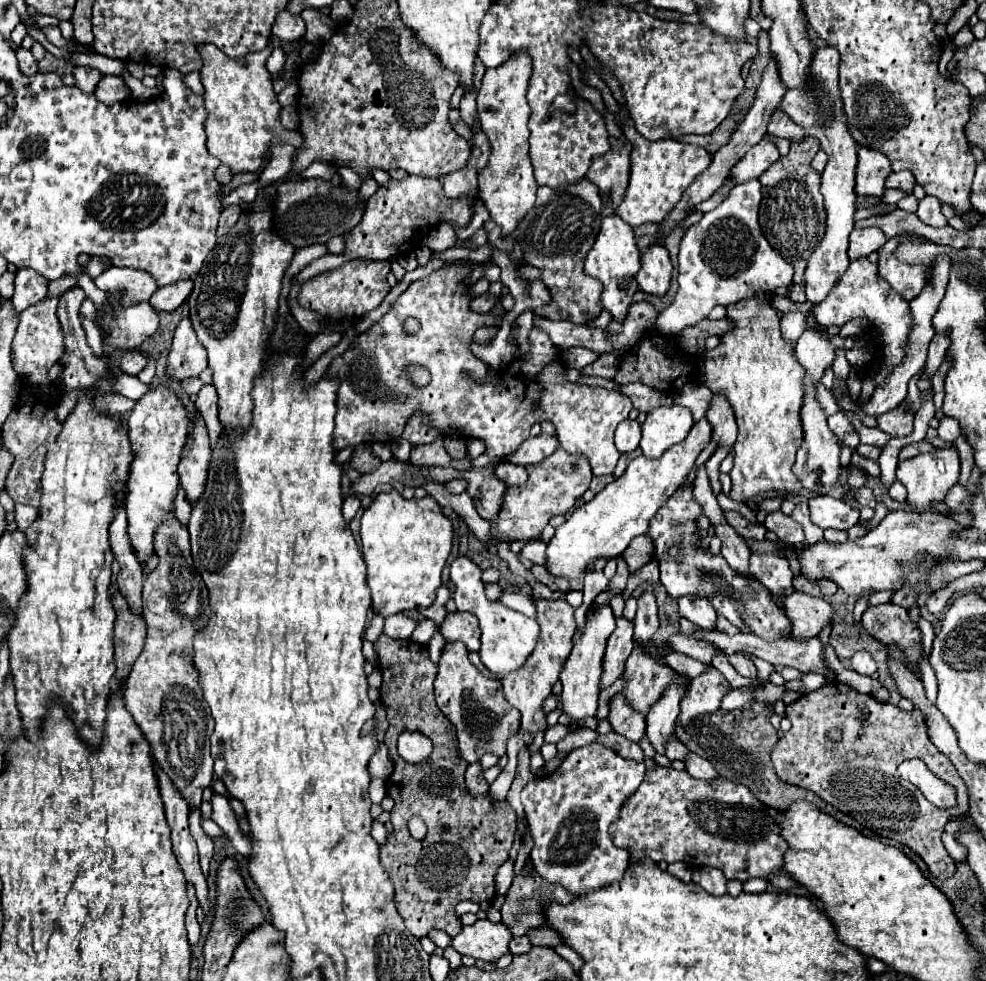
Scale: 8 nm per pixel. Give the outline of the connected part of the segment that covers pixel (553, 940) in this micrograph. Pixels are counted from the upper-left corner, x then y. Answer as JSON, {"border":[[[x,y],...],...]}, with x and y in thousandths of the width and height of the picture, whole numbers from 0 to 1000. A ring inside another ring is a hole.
{"border":[[[549,944],[545,948],[539,948],[534,954],[539,958],[539,964],[565,964],[565,962],[571,962],[567,952],[563,948],[559,948],[557,944]]]}

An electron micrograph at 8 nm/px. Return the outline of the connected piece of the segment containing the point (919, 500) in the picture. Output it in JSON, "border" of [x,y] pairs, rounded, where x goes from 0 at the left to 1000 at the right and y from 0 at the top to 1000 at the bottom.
{"border":[[[950,457],[938,463],[930,463],[924,469],[912,471],[910,489],[914,489],[920,497],[920,512],[930,518],[942,518],[946,510],[956,510],[965,495],[973,489],[973,461],[965,457]]]}

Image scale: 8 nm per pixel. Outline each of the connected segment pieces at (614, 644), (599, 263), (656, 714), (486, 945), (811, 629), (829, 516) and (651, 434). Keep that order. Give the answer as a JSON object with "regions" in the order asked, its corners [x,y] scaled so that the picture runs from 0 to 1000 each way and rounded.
{"regions":[[[[626,630],[626,640],[618,648],[616,663],[612,669],[612,687],[608,701],[620,699],[626,691],[630,691],[634,683],[634,673],[642,663],[642,636],[634,630]]],[[[614,206],[610,234],[605,239],[603,251],[599,253],[599,257],[593,263],[593,279],[610,285],[610,290],[612,290],[612,314],[616,314],[626,328],[634,326],[634,320],[642,308],[642,300],[648,296],[646,285],[644,285],[648,273],[650,273],[650,257],[646,253],[642,232],[622,216],[618,206]]],[[[681,697],[674,701],[670,712],[656,726],[656,752],[668,769],[674,769],[676,752],[685,750],[685,734],[689,730],[689,716],[695,707],[693,697]]],[[[484,938],[480,944],[470,944],[470,948],[459,954],[457,964],[468,975],[480,975],[490,981],[504,981],[510,972],[516,970],[516,946],[508,940],[502,942],[498,938]]],[[[806,601],[796,610],[796,628],[804,636],[804,650],[820,652],[827,650],[837,636],[841,636],[843,618],[835,610],[825,610]]],[[[823,506],[820,508],[820,522],[823,532],[831,538],[847,538],[847,540],[861,540],[871,532],[871,520],[863,518],[855,510],[843,506]]],[[[668,414],[658,418],[650,434],[650,459],[656,467],[668,467],[676,457],[697,446],[703,434],[703,424],[695,414]]]]}

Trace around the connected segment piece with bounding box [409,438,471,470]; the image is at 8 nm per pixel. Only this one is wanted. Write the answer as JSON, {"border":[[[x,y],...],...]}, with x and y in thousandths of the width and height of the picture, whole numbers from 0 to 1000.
{"border":[[[443,446],[435,453],[423,455],[423,459],[417,461],[415,471],[423,473],[423,475],[459,475],[459,477],[466,477],[466,479],[474,479],[478,475],[476,467],[457,469],[451,455],[449,455],[449,446]]]}

